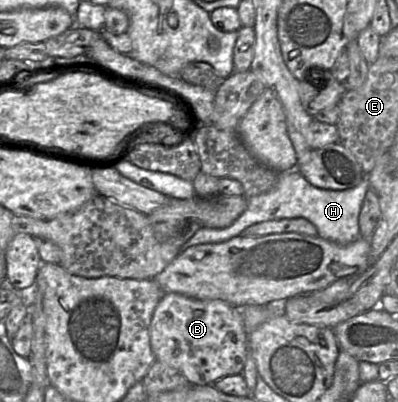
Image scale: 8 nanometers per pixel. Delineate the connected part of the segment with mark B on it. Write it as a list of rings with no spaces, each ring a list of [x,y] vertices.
[[[164,293],[153,312],[149,335],[155,360],[181,373],[192,385],[210,385],[225,376],[241,374],[249,353],[248,335],[240,308],[221,300],[199,300],[177,293]]]

